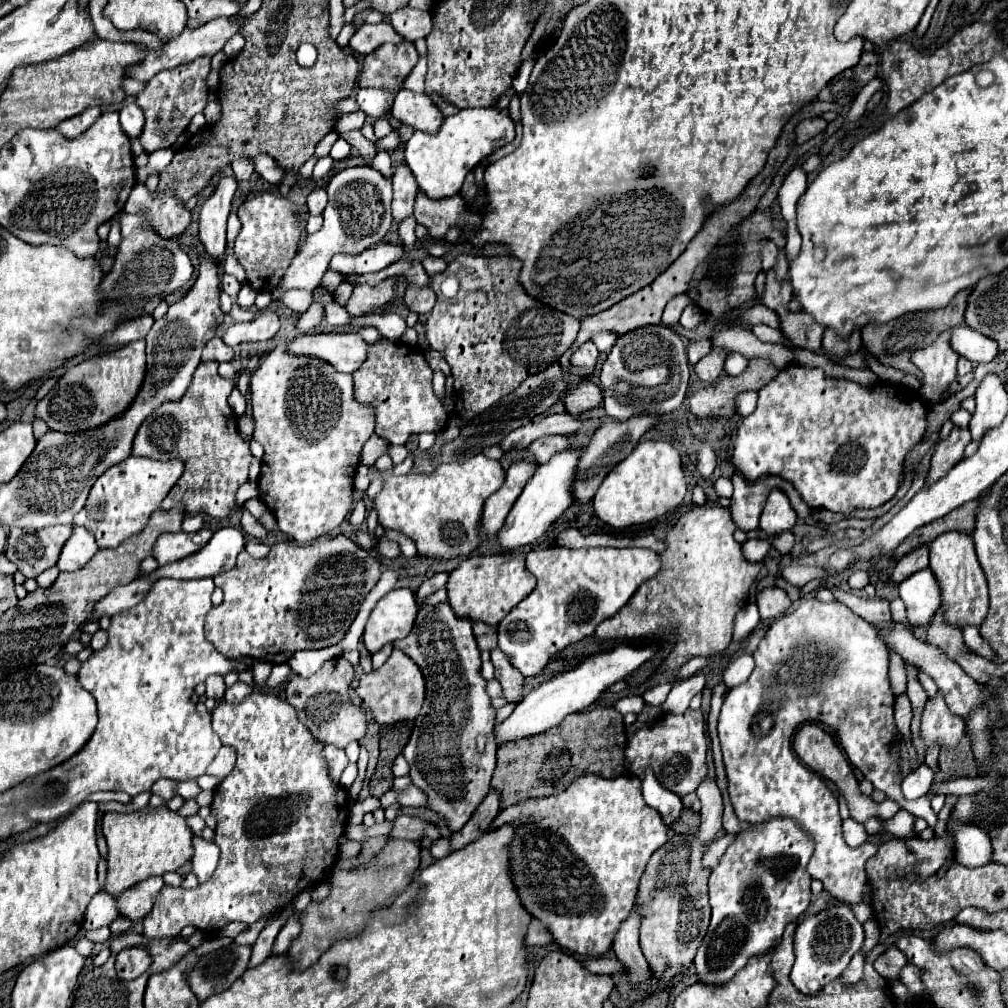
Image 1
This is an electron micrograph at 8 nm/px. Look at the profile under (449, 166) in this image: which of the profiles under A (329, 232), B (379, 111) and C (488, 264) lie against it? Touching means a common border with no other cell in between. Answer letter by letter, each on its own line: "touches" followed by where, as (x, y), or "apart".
A: apart
B: apart
C: apart

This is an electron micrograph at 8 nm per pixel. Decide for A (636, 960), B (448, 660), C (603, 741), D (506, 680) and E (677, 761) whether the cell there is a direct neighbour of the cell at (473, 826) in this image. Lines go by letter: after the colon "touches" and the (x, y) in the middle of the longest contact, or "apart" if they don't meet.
A: apart
B: touches (473, 812)
C: touches (499, 796)
D: apart
E: apart

